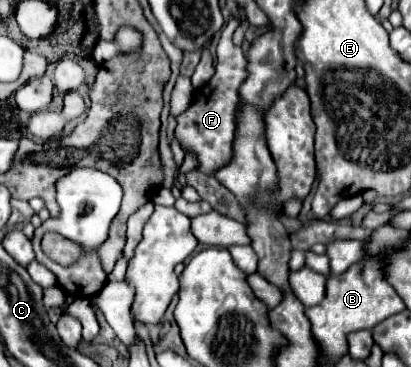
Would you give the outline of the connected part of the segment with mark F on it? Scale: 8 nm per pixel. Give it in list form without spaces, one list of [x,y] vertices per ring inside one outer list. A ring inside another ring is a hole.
[[[231,18],[221,32],[221,40],[217,46],[217,68],[215,76],[207,82],[207,86],[197,88],[193,94],[193,104],[187,112],[177,118],[175,134],[183,146],[183,150],[193,150],[199,158],[199,170],[205,174],[213,174],[217,168],[227,166],[231,160],[235,128],[237,128],[237,110],[241,106],[239,88],[247,78],[247,60],[239,46],[233,44],[233,32],[237,28],[237,20]]]

